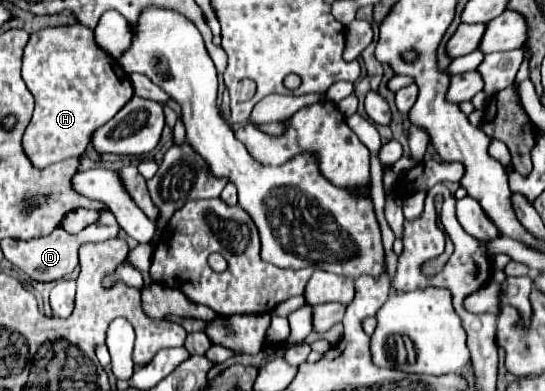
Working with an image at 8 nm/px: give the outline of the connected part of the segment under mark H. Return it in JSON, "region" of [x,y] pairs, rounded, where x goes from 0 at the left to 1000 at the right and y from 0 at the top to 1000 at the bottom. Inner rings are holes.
{"region":[[[156,64],[86,69],[55,90],[42,133],[39,184],[46,217],[64,243],[64,289],[46,335],[42,376],[68,432],[83,432],[86,422],[123,402],[152,396],[167,366],[167,340],[174,340],[182,320],[193,320],[200,304],[207,304],[215,284],[222,284],[222,274],[244,248],[240,202],[222,182],[215,156],[174,110],[171,79]]]}

